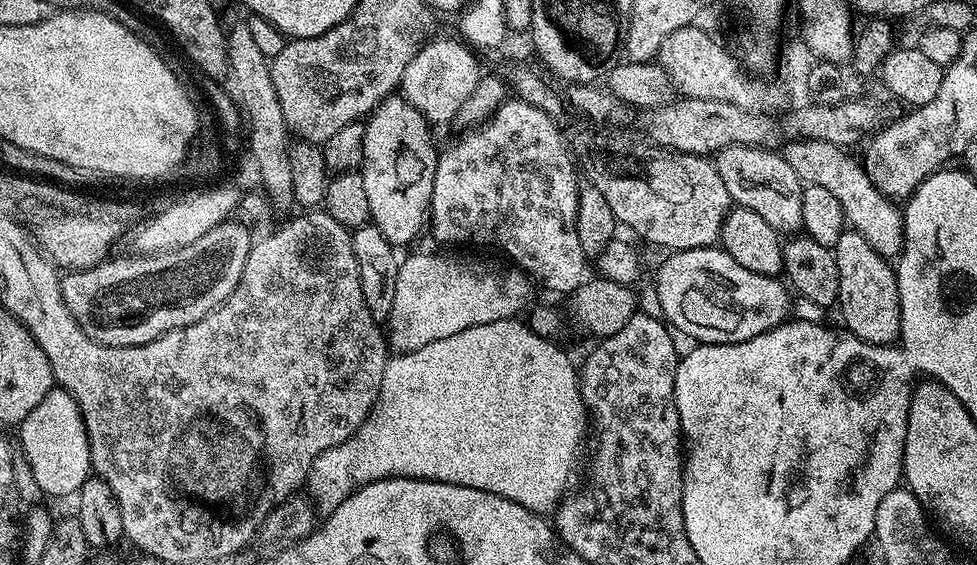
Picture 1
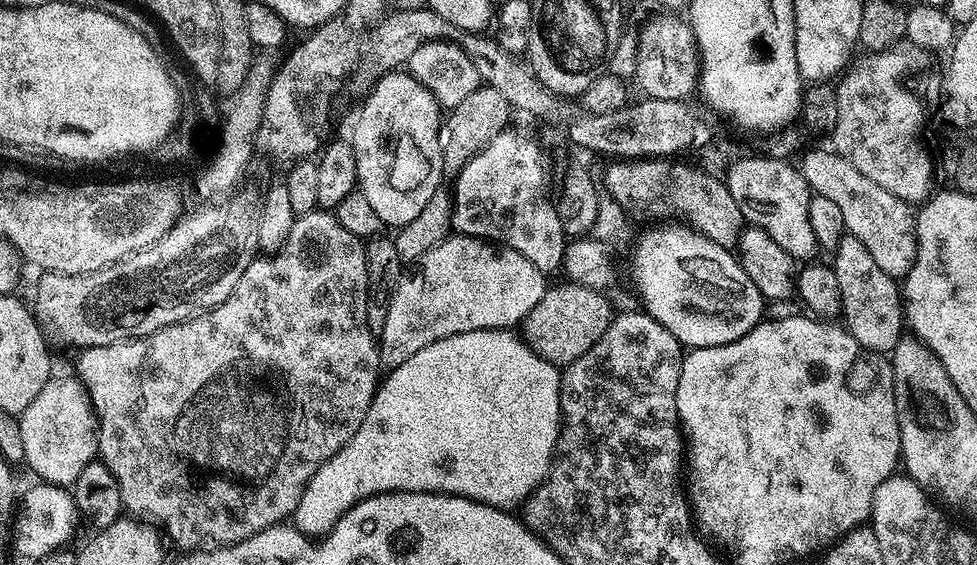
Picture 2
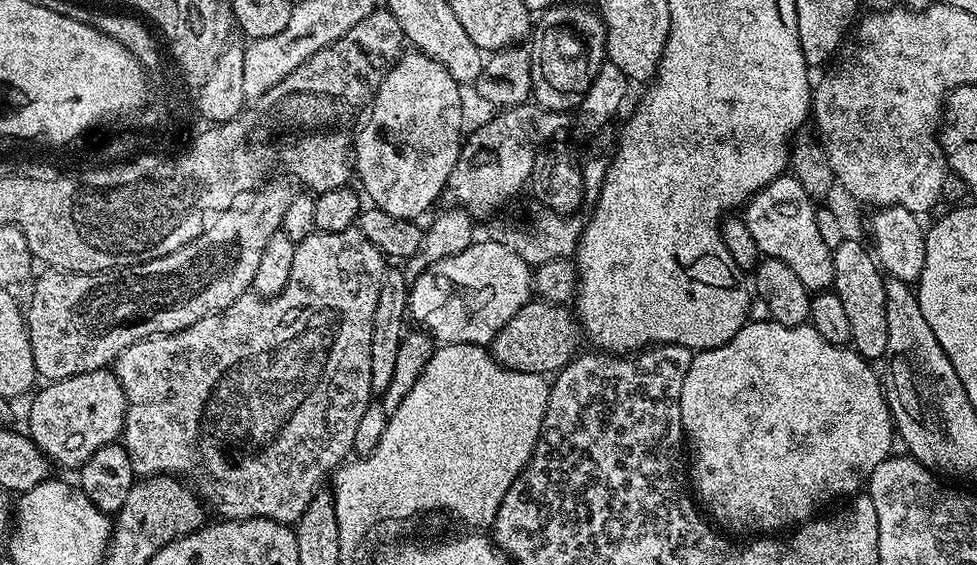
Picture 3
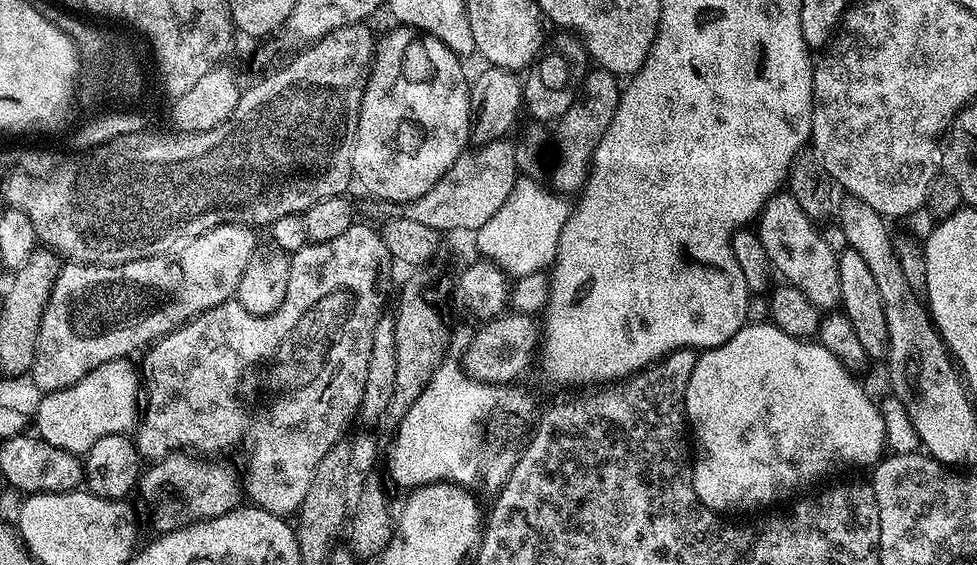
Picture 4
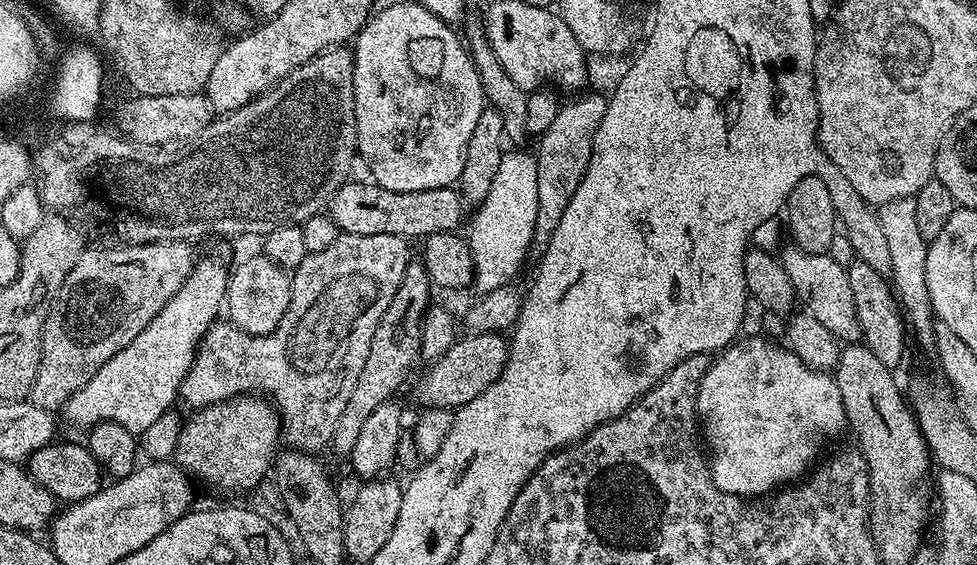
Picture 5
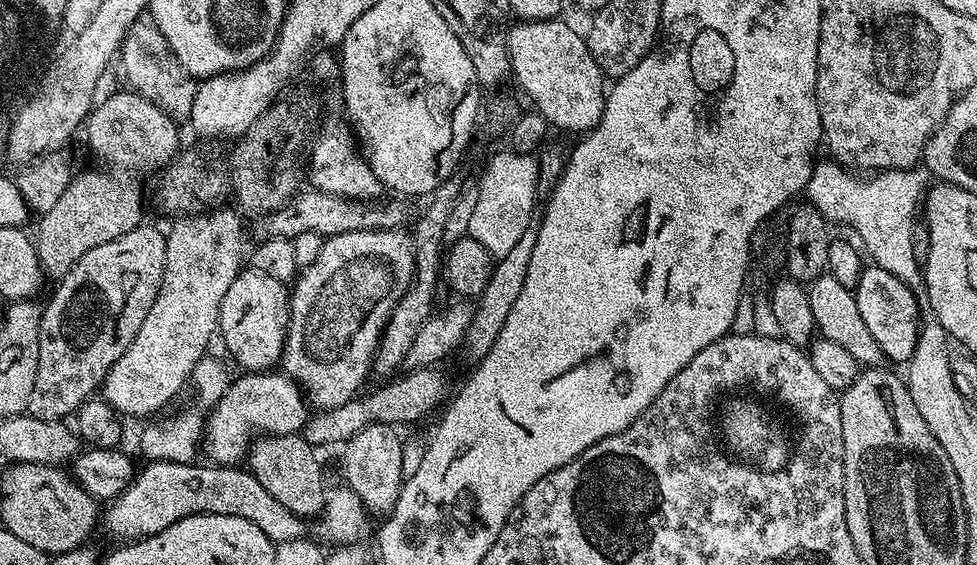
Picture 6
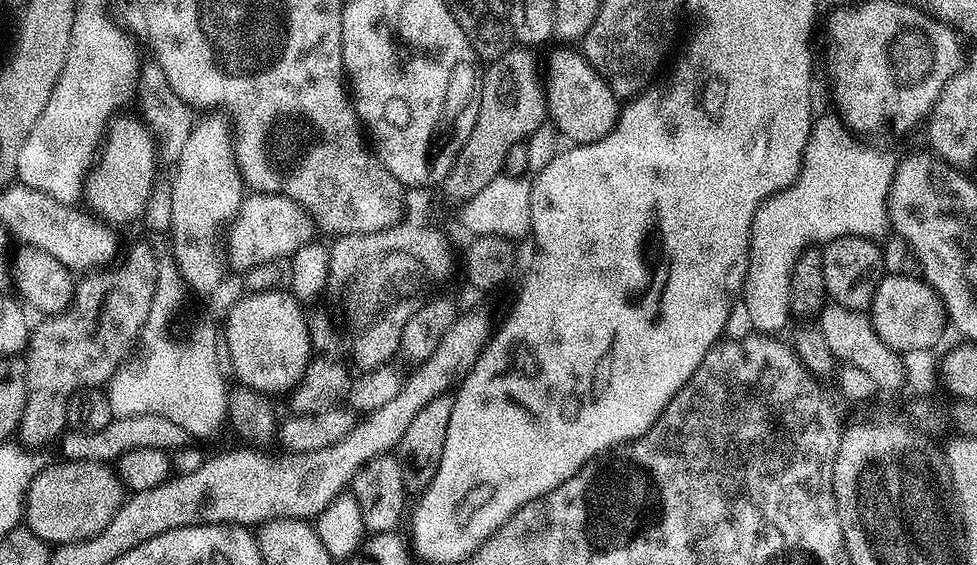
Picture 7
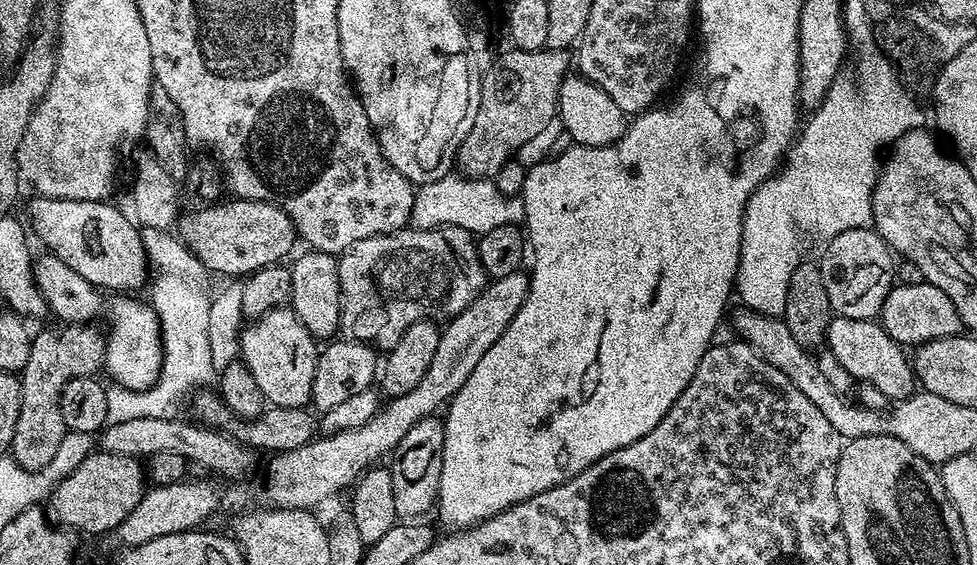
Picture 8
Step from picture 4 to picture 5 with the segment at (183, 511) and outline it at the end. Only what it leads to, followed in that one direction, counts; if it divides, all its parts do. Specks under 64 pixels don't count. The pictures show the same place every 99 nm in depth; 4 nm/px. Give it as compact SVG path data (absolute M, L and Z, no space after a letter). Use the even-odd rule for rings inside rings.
M249 394L246 396L233 396L231 400L223 400L220 404L211 404L208 408L199 409L194 415L192 415L190 420L185 419L183 421L180 433L178 434L178 442L176 446L176 451L174 455L174 460L176 464L181 466L192 478L197 481L199 479L204 484L209 484L212 488L217 488L220 492L248 492L251 488L256 488L260 484L260 479L263 476L267 477L270 472L270 465L273 463L274 457L277 455L278 447L276 448L276 443L279 445L282 440L282 425L280 422L280 413L276 411L275 404L271 400L259 395L259 394Z

